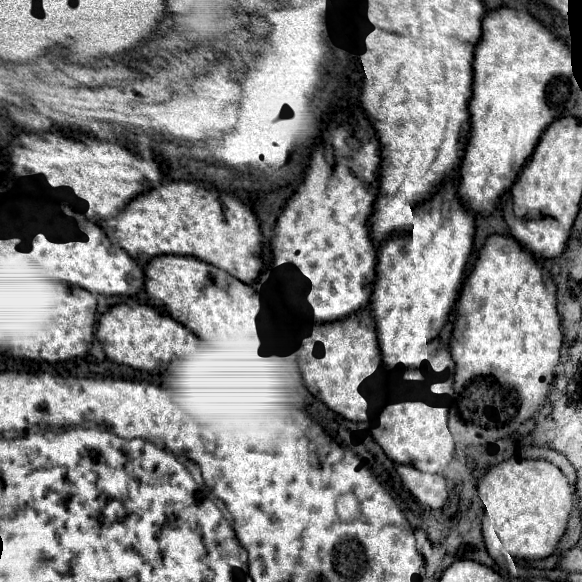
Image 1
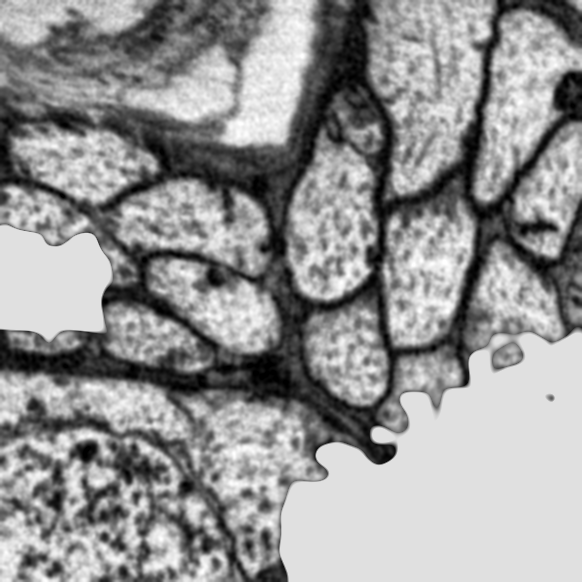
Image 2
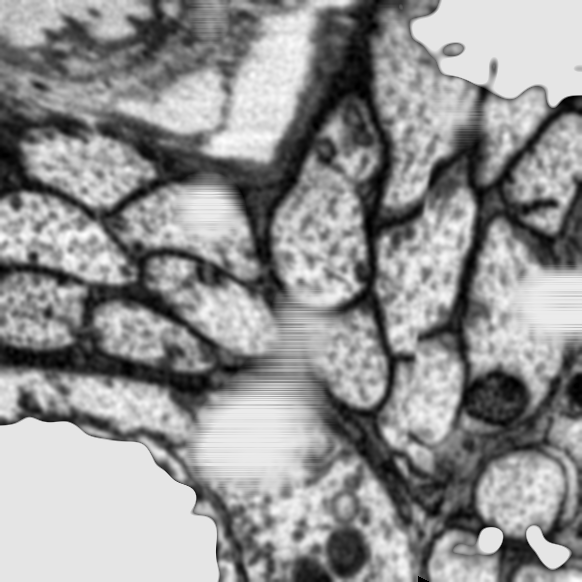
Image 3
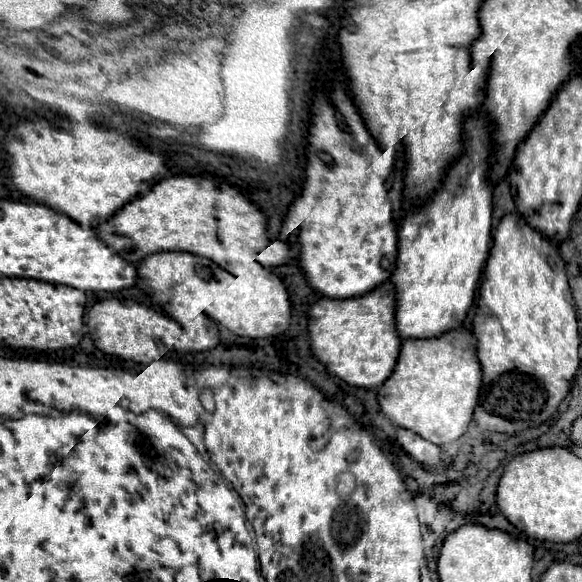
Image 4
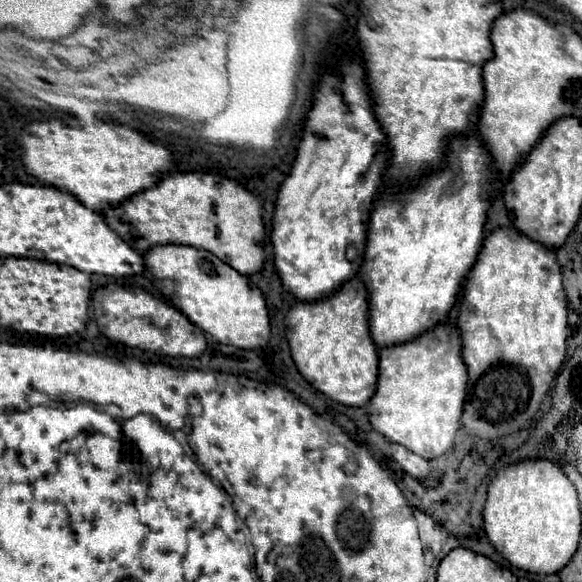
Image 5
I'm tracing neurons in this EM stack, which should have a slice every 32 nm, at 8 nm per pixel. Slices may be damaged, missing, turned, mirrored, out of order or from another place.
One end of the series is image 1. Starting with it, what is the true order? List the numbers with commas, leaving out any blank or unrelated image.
1, 2, 3, 4, 5

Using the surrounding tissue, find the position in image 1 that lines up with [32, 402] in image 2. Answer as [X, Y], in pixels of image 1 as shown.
[37, 404]

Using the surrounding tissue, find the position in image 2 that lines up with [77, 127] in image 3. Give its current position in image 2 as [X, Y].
[76, 120]

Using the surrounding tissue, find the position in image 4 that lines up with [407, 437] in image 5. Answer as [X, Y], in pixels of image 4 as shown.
[417, 420]

